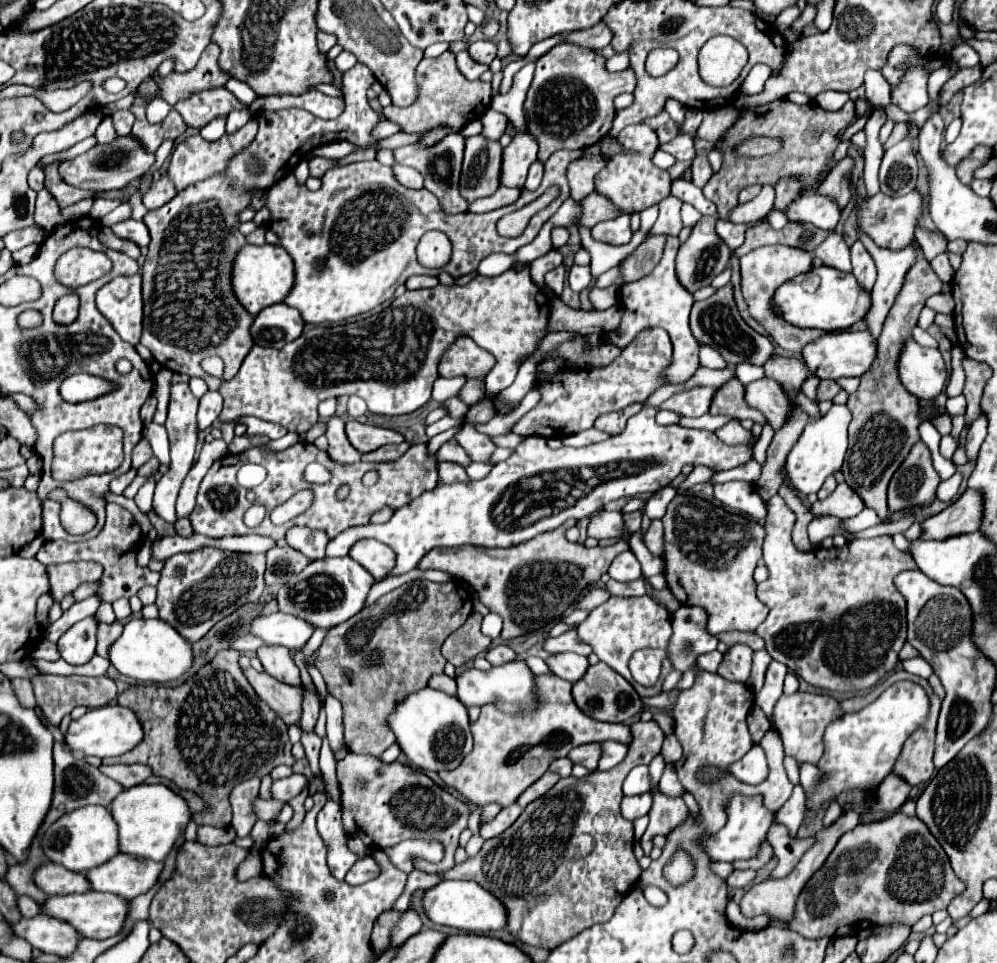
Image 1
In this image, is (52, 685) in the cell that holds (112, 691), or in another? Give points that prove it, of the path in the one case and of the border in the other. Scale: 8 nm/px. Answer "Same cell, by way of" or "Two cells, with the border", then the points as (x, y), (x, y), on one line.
Same cell, by way of (82, 690), (61, 683)

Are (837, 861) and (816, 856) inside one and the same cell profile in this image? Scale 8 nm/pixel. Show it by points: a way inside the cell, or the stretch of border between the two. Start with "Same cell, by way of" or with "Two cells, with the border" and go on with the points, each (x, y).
Two cells, with the border (784, 926), (793, 920), (796, 904), (802, 890), (810, 881), (810, 878), (817, 874), (818, 870), (822, 869), (842, 834), (853, 830), (859, 824)

